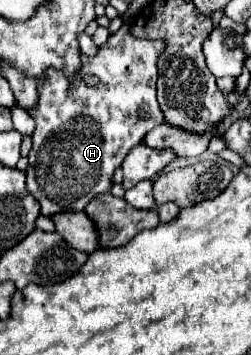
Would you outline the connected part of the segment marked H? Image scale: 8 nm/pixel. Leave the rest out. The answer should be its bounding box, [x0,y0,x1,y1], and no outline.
[27,19,165,217]

